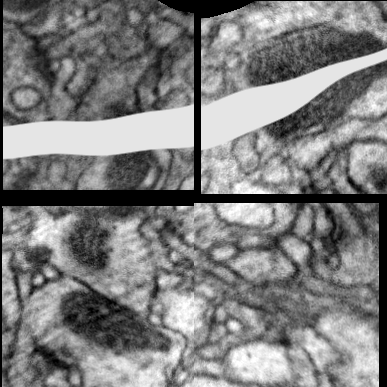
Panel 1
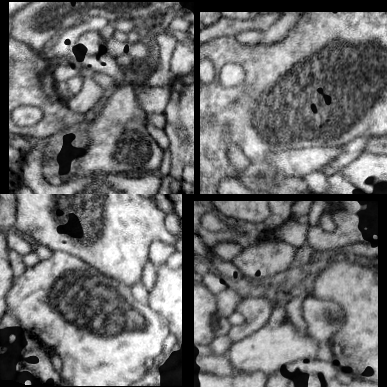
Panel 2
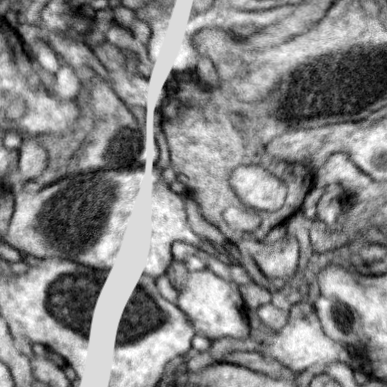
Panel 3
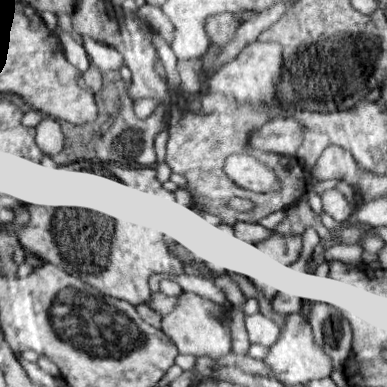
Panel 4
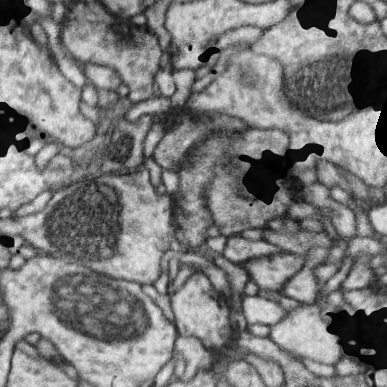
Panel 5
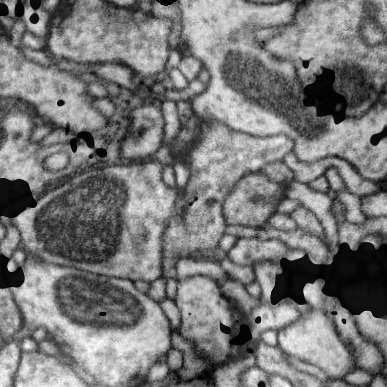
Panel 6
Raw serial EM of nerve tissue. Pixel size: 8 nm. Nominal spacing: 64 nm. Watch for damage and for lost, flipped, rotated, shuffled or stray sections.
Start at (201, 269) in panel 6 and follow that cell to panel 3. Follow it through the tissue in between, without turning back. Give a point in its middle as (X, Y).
(179, 274)

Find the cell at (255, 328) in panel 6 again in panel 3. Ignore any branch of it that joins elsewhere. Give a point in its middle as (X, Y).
(274, 318)

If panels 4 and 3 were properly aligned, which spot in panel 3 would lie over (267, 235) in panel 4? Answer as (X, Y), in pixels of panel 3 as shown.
(268, 252)

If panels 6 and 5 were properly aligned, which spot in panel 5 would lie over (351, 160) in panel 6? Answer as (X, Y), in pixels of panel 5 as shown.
(346, 164)

